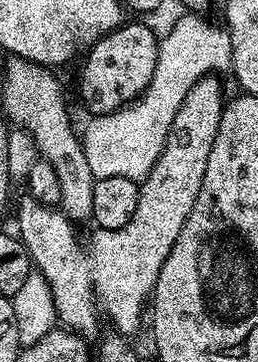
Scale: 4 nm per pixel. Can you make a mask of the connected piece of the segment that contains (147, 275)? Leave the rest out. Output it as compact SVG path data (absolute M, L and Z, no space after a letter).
M217 77L201 78L184 96L184 104L180 104L180 112L172 120L172 129L156 164L145 178L141 179L138 191L140 200L136 200L136 212L132 212L132 220L124 224L124 228L115 230L93 231L87 246L82 246L78 239L75 223L71 222L61 209L40 204L36 199L23 196L18 202L18 230L17 237L21 238L26 251L30 254L30 261L36 267L37 273L48 280L52 288L52 300L58 313L58 322L65 329L73 330L83 336L98 326L98 306L94 301L106 309L108 317L114 321L119 335L131 336L138 330L142 322L142 309L147 309L154 293L154 285L160 276L160 268L164 268L164 260L168 260L168 252L172 252L172 244L176 244L176 236L180 236L180 228L188 220L188 212L192 212L192 204L196 196L200 196L200 184L204 184L204 168L208 164L208 152L212 152L212 144L216 140L216 132L220 128L222 119L222 86Z

